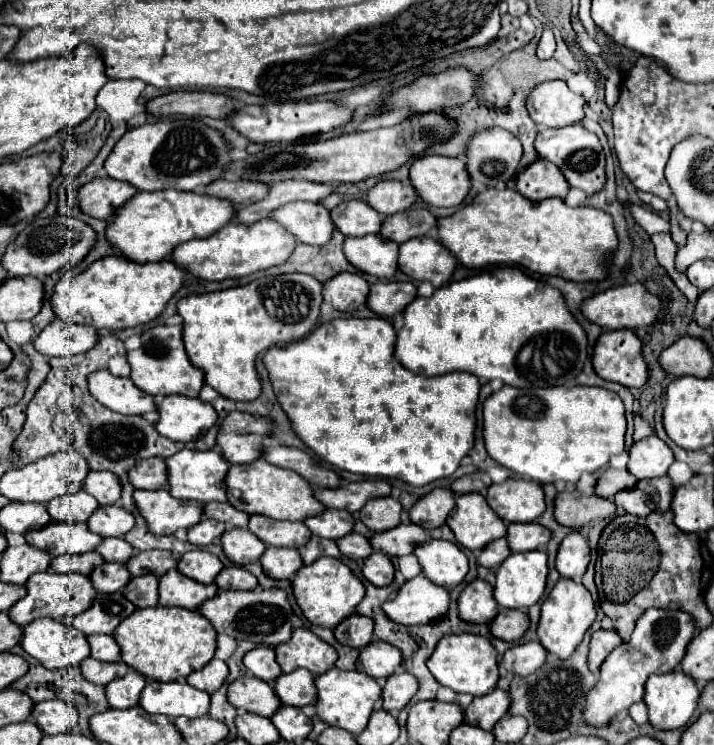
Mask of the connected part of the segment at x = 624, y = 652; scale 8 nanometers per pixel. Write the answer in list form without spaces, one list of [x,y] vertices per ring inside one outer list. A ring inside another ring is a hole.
[[[646,610],[638,622],[630,642],[620,644],[612,650],[612,654],[600,666],[600,678],[592,692],[586,696],[582,720],[586,726],[602,728],[608,726],[618,714],[628,712],[628,708],[642,700],[644,696],[644,682],[650,674],[668,674],[672,672],[680,660],[684,658],[686,646],[692,640],[696,628],[692,616],[686,612],[672,612],[672,610]]]

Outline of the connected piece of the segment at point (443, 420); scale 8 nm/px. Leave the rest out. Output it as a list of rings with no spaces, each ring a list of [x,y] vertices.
[[[338,318],[338,320],[324,322],[322,326],[318,326],[314,332],[310,332],[306,338],[302,338],[298,342],[270,348],[264,354],[262,362],[268,370],[276,400],[278,400],[280,408],[284,410],[284,414],[288,416],[292,430],[322,462],[326,462],[326,464],[330,464],[338,470],[348,470],[348,472],[362,474],[362,476],[396,478],[396,480],[402,480],[410,486],[424,486],[424,484],[430,484],[434,480],[452,476],[456,472],[460,460],[472,450],[472,446],[474,446],[474,428],[476,428],[476,402],[478,402],[480,382],[478,382],[476,376],[466,374],[466,372],[450,372],[450,374],[432,376],[432,378],[412,374],[394,358],[394,340],[396,340],[394,328],[382,318],[368,318],[368,320],[360,320],[360,318],[342,320],[342,318]]]

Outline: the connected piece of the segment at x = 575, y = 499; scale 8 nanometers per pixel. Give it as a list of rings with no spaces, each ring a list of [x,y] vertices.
[[[578,490],[560,492],[554,500],[554,518],[568,528],[582,528],[596,518],[608,518],[616,514],[616,504],[596,494],[588,496]]]

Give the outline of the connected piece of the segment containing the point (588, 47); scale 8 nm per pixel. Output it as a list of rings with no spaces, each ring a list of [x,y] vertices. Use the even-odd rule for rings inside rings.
[[[576,20],[576,22],[574,22],[574,30],[576,30],[576,34],[578,34],[578,40],[580,40],[582,50],[584,50],[588,56],[604,56],[602,48],[600,48],[594,40],[590,40],[590,38],[588,38],[588,34],[586,34],[586,30],[584,30],[584,26],[582,26],[582,22],[580,22],[580,20]]]

